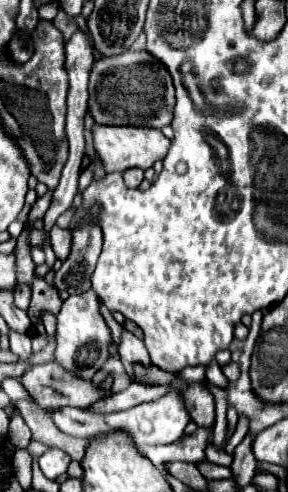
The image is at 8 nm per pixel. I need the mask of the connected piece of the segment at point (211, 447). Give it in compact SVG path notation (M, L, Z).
M212 435L206 447L206 458L209 462L222 466L230 466L233 459L230 454L224 450L220 450L220 448L213 443Z

